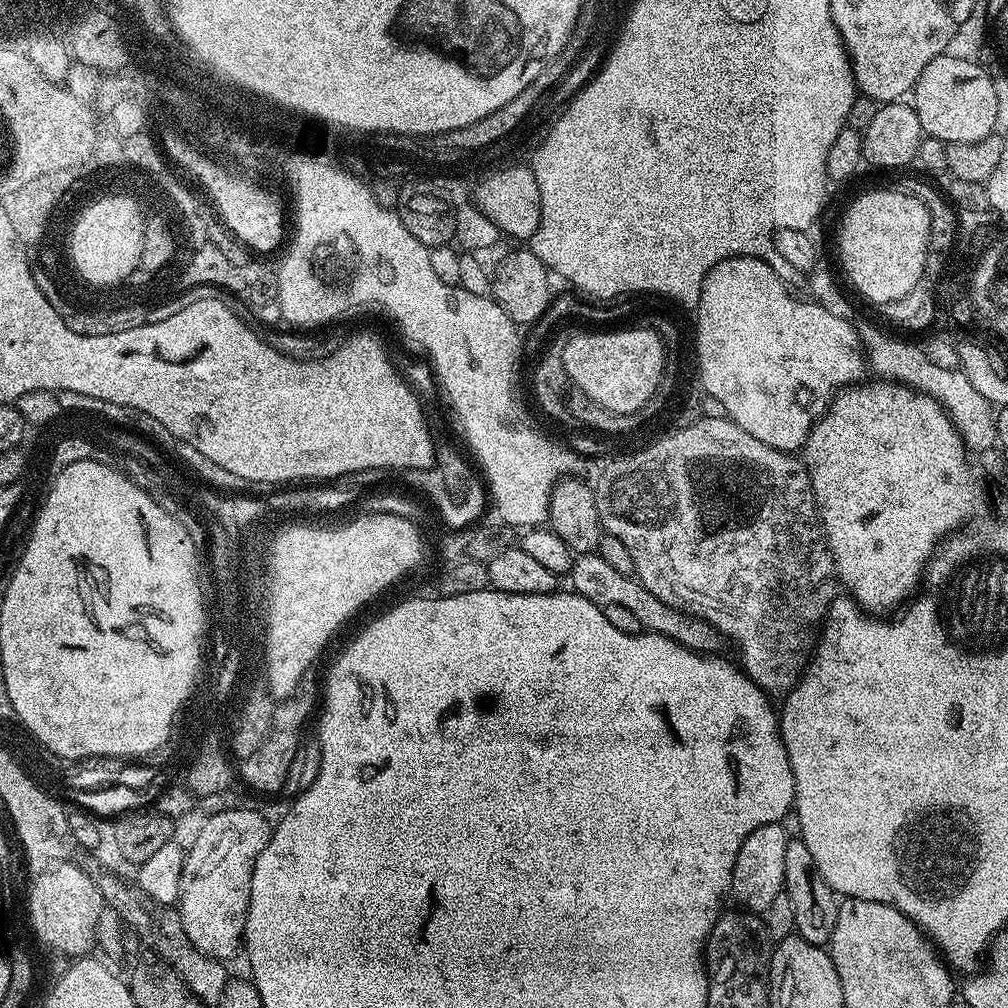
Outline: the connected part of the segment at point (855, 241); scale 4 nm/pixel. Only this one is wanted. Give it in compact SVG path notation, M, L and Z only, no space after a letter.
M888 188L862 193L845 210L840 220L840 260L849 282L870 303L892 304L911 297L924 263L926 216L923 210L911 192L891 192Z

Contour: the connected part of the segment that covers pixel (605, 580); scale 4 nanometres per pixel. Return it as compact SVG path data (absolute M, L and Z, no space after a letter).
M598 552L577 555L573 559L568 578L572 580L573 591L588 601L592 601L600 607L623 606L637 617L641 629L670 637L672 640L678 641L684 648L701 654L719 655L723 653L722 650L725 646L728 646L727 637L716 628L715 624L708 620L698 619L696 616L662 602L656 595L651 594L650 590L646 590L644 584L641 584L635 577L615 570L610 563L601 558Z

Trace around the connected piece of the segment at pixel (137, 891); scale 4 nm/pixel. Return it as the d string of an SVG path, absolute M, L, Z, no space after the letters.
M101 877L97 885L104 888L103 897L108 896L108 900L116 905L116 908L128 917L128 920L136 924L140 932L144 932L148 941L152 940L159 959L170 965L180 975L182 982L190 986L190 990L204 1005L219 1005L230 979L230 973L224 969L227 968L225 961L202 954L193 946L190 938L186 938L186 930L182 930L182 918L175 907L158 903L149 904L148 900L144 899L144 892L140 889L139 884L135 888L126 888L127 881L121 877L116 879Z

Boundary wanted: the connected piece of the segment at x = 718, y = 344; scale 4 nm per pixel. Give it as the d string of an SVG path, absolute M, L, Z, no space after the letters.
M735 256L711 268L700 289L701 332L697 357L702 362L702 376L725 407L725 417L742 426L746 434L754 434L758 442L792 454L803 449L812 425L828 411L833 396L849 384L859 384L865 379L866 357L857 325L852 320L842 322L836 316L828 316L828 312L820 312L820 308L800 308L776 284L780 277L781 273L769 261L756 256Z

